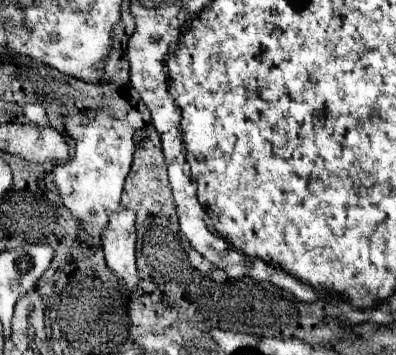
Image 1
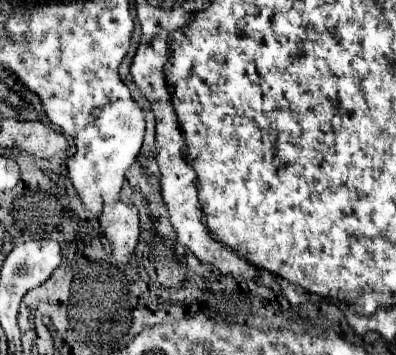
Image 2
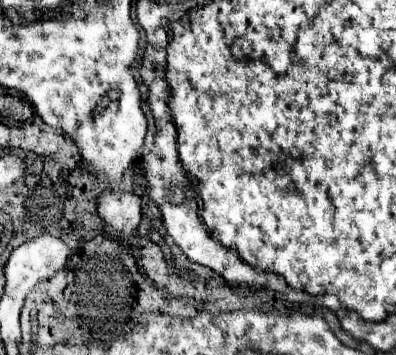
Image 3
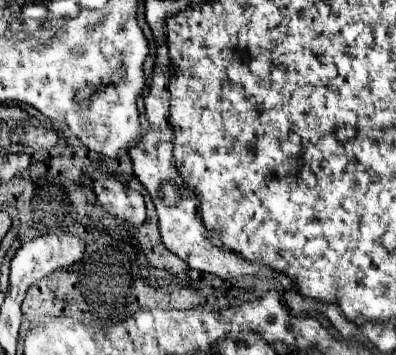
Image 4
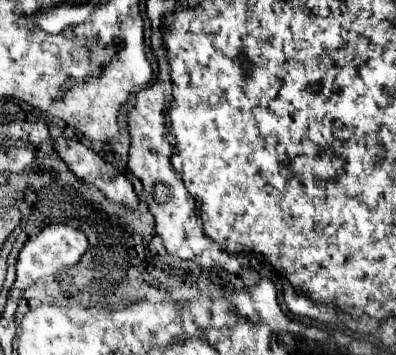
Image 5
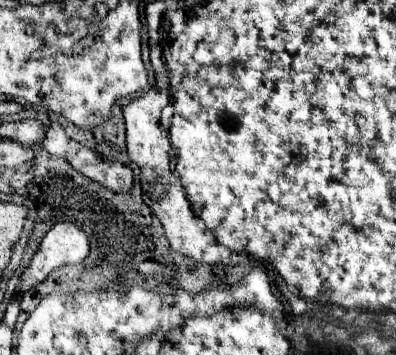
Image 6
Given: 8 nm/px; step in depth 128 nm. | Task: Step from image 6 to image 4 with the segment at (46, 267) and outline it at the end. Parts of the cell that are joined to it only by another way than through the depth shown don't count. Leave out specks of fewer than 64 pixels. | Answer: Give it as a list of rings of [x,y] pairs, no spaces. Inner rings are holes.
[[[50,232],[50,234],[42,234],[38,238],[22,244],[10,264],[10,288],[30,288],[36,280],[42,280],[52,270],[72,266],[74,262],[78,262],[84,256],[84,246],[86,246],[84,240],[70,232],[60,232],[60,234]]]

